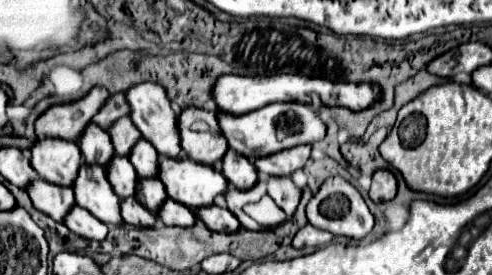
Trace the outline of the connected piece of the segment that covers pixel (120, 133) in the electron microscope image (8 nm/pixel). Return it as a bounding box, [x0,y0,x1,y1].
[107,116,141,156]

